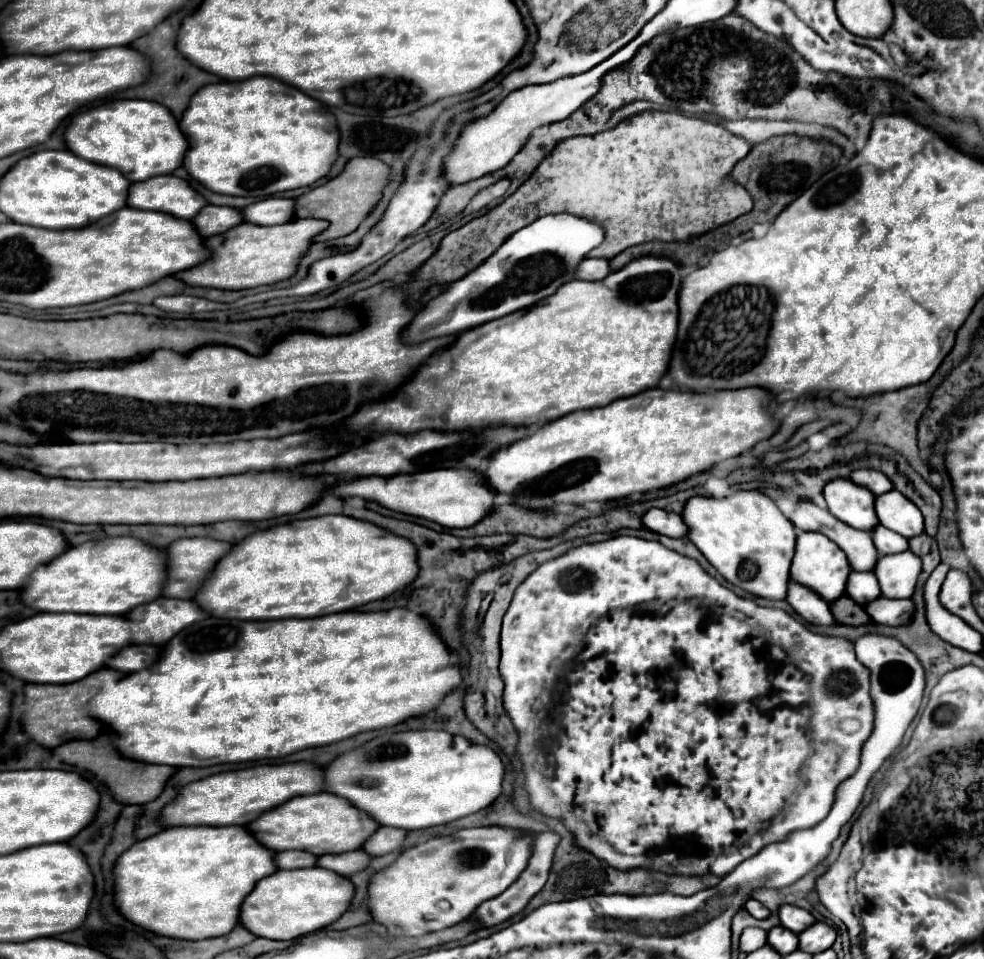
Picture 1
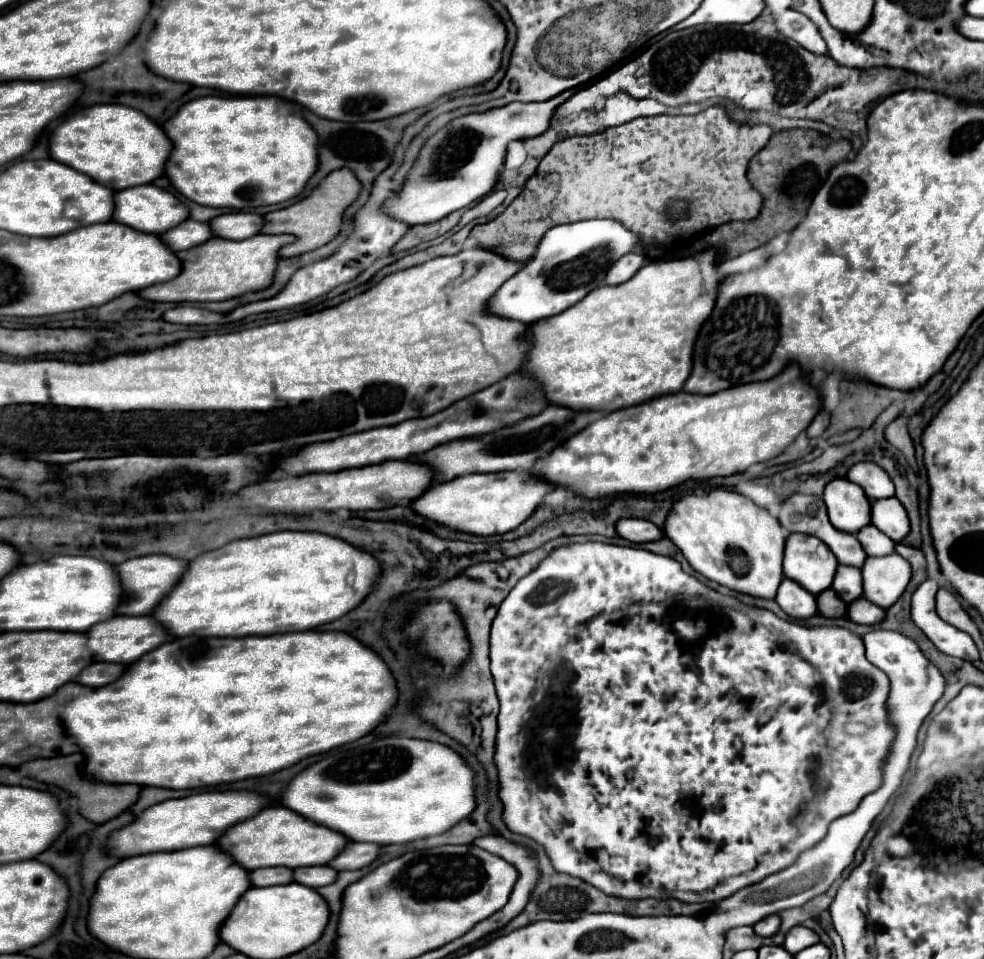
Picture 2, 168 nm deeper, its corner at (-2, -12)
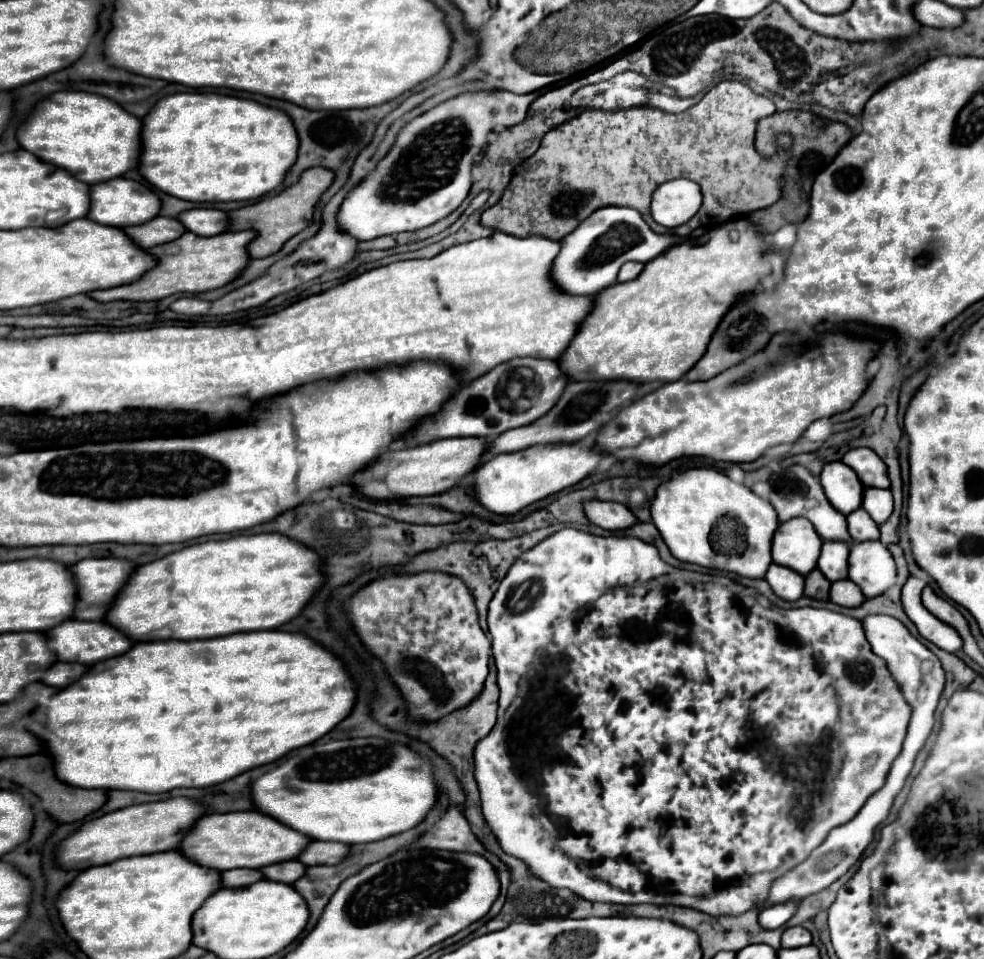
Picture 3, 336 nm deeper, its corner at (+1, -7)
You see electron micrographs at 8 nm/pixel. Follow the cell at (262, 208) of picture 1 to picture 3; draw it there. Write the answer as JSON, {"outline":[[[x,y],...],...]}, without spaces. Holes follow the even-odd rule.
{"outline":[[[193,208],[185,210],[179,216],[179,222],[185,224],[185,230],[197,236],[215,236],[227,230],[227,212],[211,210],[211,208]]]}

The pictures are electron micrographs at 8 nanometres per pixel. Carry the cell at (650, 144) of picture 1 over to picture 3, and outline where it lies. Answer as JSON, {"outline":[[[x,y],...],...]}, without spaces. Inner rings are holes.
{"outline":[[[737,80],[719,82],[695,106],[687,108],[681,114],[669,114],[649,106],[633,106],[623,110],[585,108],[579,116],[549,130],[543,136],[539,150],[521,166],[513,168],[511,182],[507,184],[501,200],[481,214],[481,224],[513,236],[541,234],[545,238],[563,240],[577,228],[581,218],[589,218],[595,210],[605,206],[631,206],[643,214],[653,232],[689,236],[695,228],[715,228],[729,220],[729,216],[749,214],[767,208],[781,198],[783,174],[789,162],[787,148],[791,146],[791,136],[779,134],[779,148],[777,154],[773,154],[771,158],[763,158],[755,150],[753,142],[755,126],[761,116],[769,116],[775,110],[777,108],[771,98],[755,94],[747,84]],[[673,178],[689,178],[697,182],[703,192],[703,206],[687,224],[669,230],[655,224],[649,212],[649,202],[655,188]]]}

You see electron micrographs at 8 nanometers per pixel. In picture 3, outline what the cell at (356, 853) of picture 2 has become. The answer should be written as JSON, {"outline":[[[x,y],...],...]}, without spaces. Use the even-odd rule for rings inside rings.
{"outline":[[[309,842],[303,852],[297,856],[299,862],[305,866],[319,866],[327,864],[331,866],[333,862],[341,862],[341,858],[349,852],[349,846],[341,846],[341,842]]]}

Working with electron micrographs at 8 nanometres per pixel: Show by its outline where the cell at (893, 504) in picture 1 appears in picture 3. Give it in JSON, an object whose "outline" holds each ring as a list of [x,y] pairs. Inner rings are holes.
{"outline":[[[865,488],[863,492],[863,504],[861,504],[869,516],[877,522],[883,524],[891,512],[893,512],[893,496],[891,490],[881,490],[881,488]]]}

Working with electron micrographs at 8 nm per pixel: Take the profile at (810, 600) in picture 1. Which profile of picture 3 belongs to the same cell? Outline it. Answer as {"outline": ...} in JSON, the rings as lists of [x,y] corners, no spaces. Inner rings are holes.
{"outline":[[[771,564],[767,574],[765,574],[765,580],[771,584],[773,592],[783,598],[783,600],[797,600],[803,596],[803,582],[801,582],[801,574],[797,574],[795,570],[789,570],[785,566],[777,566],[777,564]]]}

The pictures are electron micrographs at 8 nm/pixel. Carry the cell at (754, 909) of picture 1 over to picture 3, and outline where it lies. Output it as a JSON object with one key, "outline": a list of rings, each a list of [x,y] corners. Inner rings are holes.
{"outline":[[[787,900],[787,902],[767,906],[759,912],[759,922],[765,930],[775,930],[783,926],[797,912],[797,906],[799,906],[797,900]]]}

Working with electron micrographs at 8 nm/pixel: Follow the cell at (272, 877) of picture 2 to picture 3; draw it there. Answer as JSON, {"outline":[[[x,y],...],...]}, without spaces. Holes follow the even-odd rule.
{"outline":[[[239,868],[239,870],[225,870],[221,872],[221,886],[223,888],[241,888],[241,886],[249,886],[257,880],[261,880],[261,872],[259,870],[251,870],[251,868]]]}

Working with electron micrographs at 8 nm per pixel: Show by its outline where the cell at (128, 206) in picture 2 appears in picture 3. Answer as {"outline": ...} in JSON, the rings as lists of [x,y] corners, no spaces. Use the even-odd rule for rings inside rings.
{"outline":[[[113,178],[109,182],[99,182],[89,186],[89,212],[87,218],[97,222],[97,224],[105,224],[105,226],[135,226],[141,222],[149,222],[151,218],[155,218],[161,210],[161,202],[159,198],[141,182],[135,180],[127,180],[127,178]]]}

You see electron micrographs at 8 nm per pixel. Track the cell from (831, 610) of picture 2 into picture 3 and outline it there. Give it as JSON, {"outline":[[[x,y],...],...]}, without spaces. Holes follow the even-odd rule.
{"outline":[[[817,568],[805,576],[805,596],[815,600],[829,600],[829,586],[831,582]]]}

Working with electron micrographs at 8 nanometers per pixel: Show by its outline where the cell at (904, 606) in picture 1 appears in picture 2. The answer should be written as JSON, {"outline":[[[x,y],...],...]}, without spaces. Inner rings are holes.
{"outline":[[[856,599],[848,605],[848,617],[860,625],[876,625],[884,621],[886,611],[882,607],[876,607],[874,603],[868,603],[868,599]]]}

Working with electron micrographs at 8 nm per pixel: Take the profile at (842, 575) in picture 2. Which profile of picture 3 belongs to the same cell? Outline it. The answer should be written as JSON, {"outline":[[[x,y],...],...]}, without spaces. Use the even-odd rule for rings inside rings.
{"outline":[[[825,540],[821,546],[821,554],[817,560],[817,568],[835,582],[837,578],[847,578],[847,558],[849,544],[841,540]]]}

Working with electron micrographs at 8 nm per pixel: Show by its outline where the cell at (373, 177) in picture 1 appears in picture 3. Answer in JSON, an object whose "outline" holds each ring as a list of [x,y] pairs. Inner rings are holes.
{"outline":[[[309,168],[305,170],[299,180],[291,186],[287,186],[283,192],[263,198],[257,204],[239,208],[239,210],[231,210],[229,212],[229,230],[255,230],[257,238],[249,242],[247,252],[249,258],[265,258],[269,254],[275,254],[291,236],[295,236],[297,232],[301,232],[313,216],[313,208],[319,200],[319,196],[329,188],[329,184],[333,182],[333,172],[325,170],[325,168]]]}

